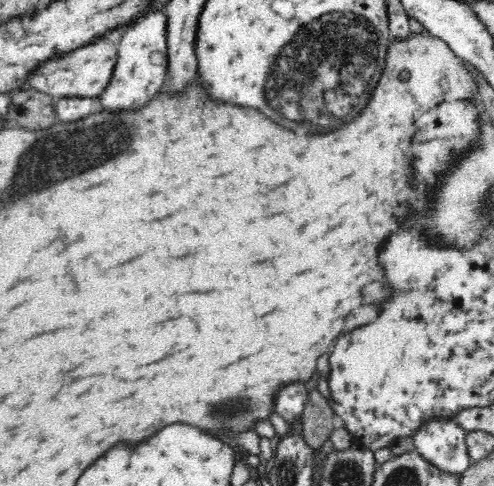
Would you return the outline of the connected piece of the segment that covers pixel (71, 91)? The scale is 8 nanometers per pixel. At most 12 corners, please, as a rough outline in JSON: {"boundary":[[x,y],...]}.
{"boundary":[[101,38],[45,62],[29,86],[51,96],[97,98],[118,57]]}

